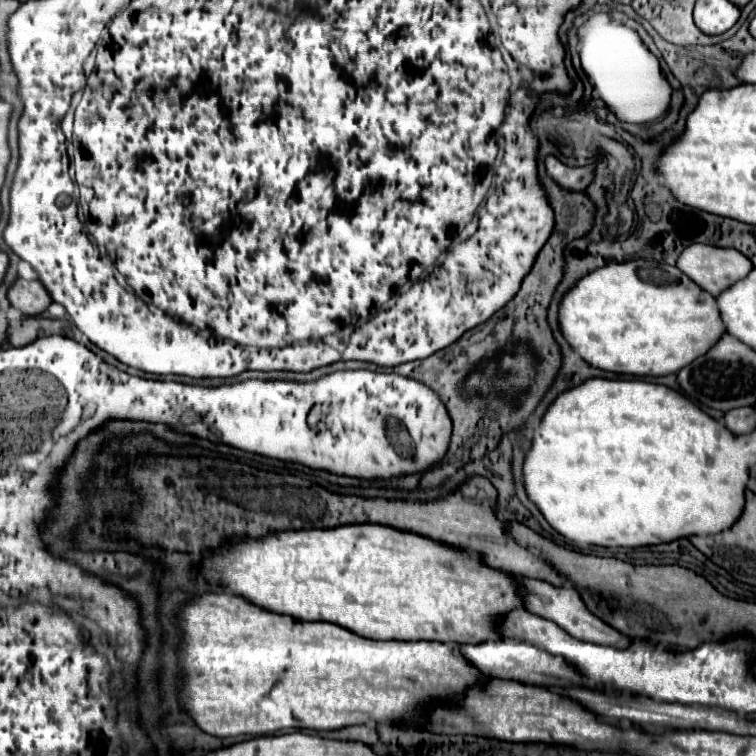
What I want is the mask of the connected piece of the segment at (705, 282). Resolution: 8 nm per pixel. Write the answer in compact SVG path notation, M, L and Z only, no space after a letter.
M690 244L680 252L676 268L688 274L688 278L702 290L716 296L736 280L744 278L752 270L752 264L738 250Z

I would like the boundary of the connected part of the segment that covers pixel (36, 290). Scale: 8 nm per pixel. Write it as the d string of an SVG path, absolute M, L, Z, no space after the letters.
M18 278L8 288L8 302L26 316L38 316L48 308L52 300L38 280L28 282L24 278Z

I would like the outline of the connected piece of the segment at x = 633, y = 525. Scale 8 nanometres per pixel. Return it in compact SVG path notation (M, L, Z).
M590 378L582 382L580 386L574 386L562 394L556 396L556 400L548 406L546 414L542 416L528 452L524 454L522 462L522 484L526 490L528 500L542 512L542 516L548 520L548 524L566 536L574 544L588 544L588 546L604 546L604 548L636 548L636 546L648 546L648 544L660 544L660 542L672 542L684 536L692 534L714 534L720 532L736 522L744 508L744 486L748 478L748 456L742 442L736 440L734 434L730 434L720 422L712 420L706 412L702 412L698 406L694 406L688 398L684 398L680 392L644 382L644 380L606 380L606 378Z

